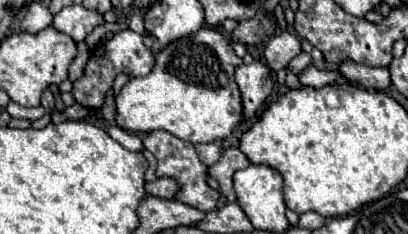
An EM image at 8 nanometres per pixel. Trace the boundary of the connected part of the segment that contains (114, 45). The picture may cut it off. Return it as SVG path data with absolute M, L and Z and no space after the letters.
M124 29L124 31L116 33L110 41L98 45L94 49L84 75L74 83L72 95L76 97L76 101L80 105L84 105L88 109L98 109L104 103L104 95L112 87L114 77L118 73L130 73L132 77L138 77L138 75L148 75L152 67L154 67L154 53L144 45L142 35L138 35L130 29Z

